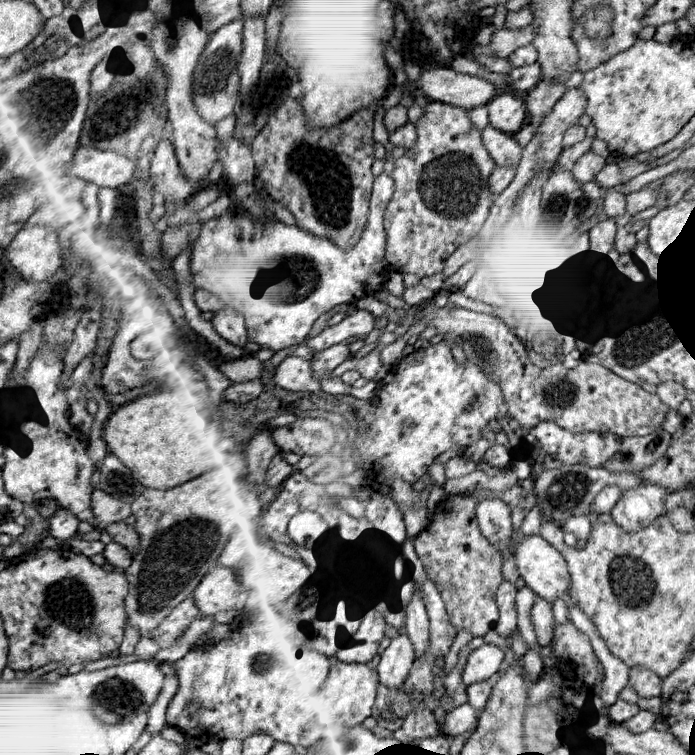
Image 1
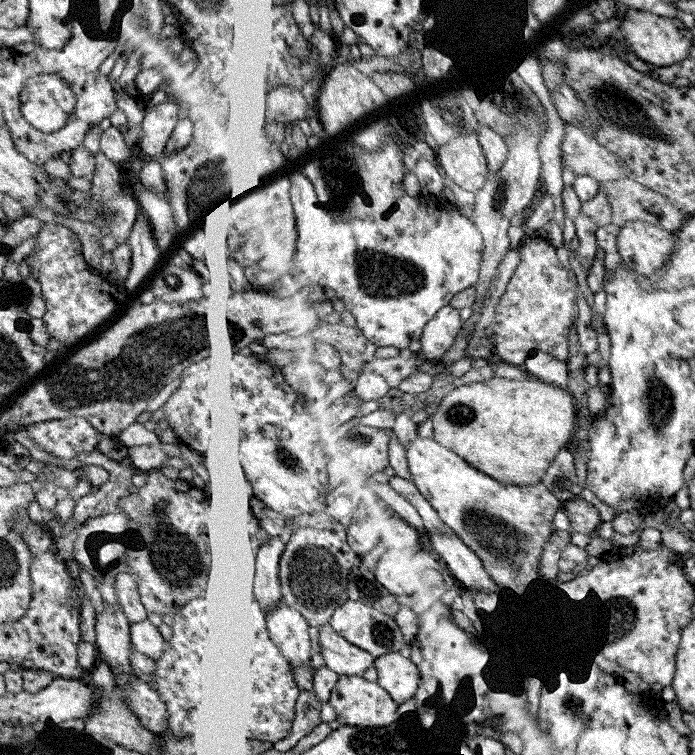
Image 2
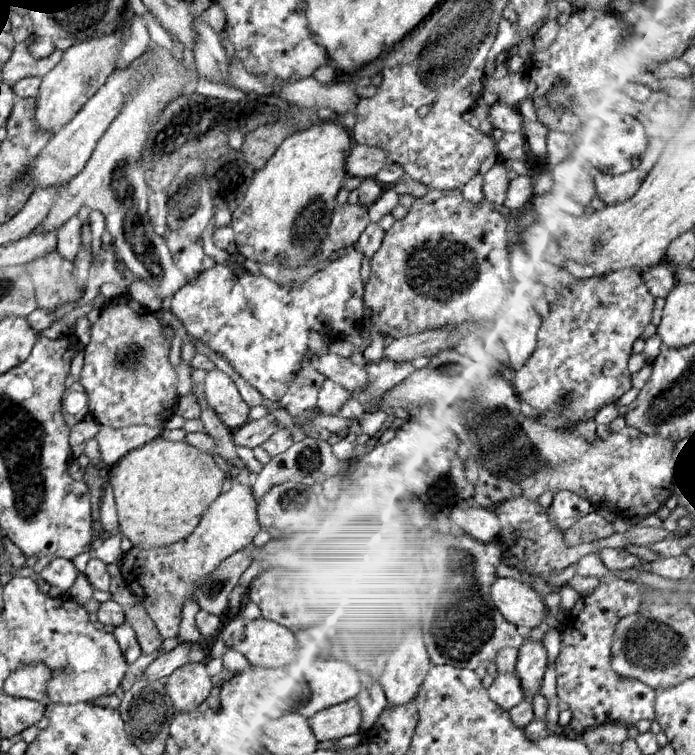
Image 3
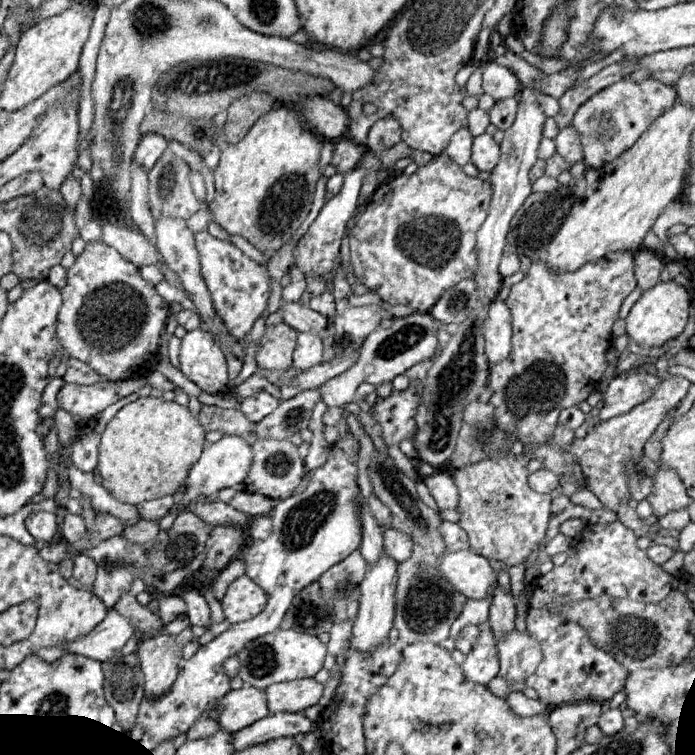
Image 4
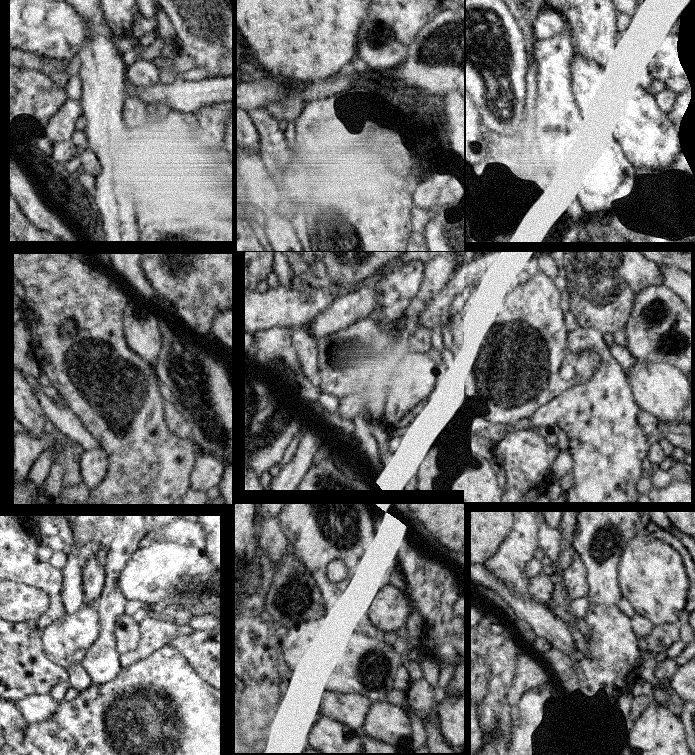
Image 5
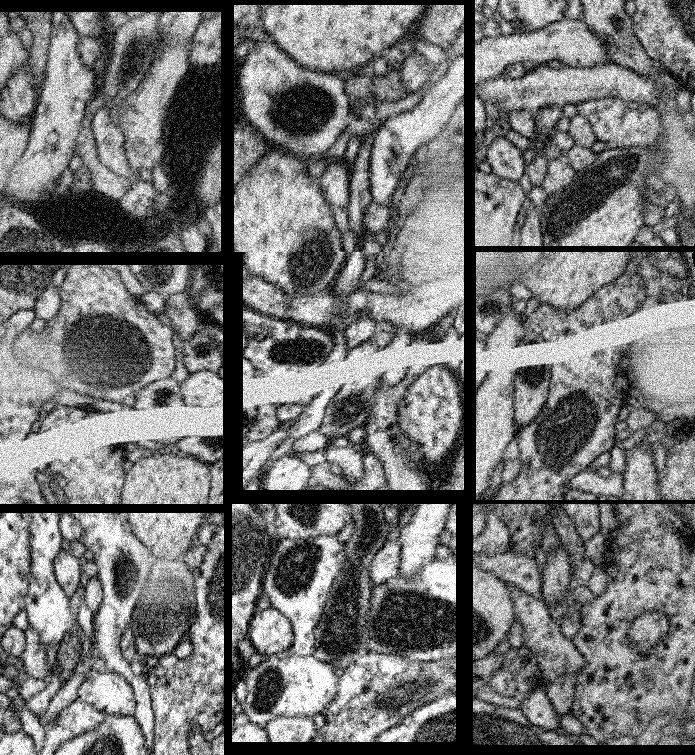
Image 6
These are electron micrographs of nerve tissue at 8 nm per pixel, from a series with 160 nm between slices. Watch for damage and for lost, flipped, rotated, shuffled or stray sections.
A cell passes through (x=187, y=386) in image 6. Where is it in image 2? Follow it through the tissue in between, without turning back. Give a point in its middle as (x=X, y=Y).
(x=438, y=333)

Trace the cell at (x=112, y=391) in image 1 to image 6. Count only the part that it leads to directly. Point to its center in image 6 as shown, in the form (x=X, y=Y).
(x=110, y=342)

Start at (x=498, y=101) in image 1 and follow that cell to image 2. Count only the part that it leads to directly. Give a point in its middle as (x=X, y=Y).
(x=158, y=124)

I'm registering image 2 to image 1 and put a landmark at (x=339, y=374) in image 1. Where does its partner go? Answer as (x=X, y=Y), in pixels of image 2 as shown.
(x=333, y=382)

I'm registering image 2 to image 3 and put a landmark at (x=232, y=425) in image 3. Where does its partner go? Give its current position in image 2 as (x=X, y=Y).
(x=426, y=369)

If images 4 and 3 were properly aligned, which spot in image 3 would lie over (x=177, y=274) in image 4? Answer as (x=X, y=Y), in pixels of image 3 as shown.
(x=190, y=318)

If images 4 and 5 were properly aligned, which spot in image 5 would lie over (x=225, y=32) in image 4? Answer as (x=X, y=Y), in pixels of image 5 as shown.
(x=410, y=54)

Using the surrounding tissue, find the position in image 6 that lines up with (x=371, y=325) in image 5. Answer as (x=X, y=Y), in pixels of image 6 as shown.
(x=283, y=332)

